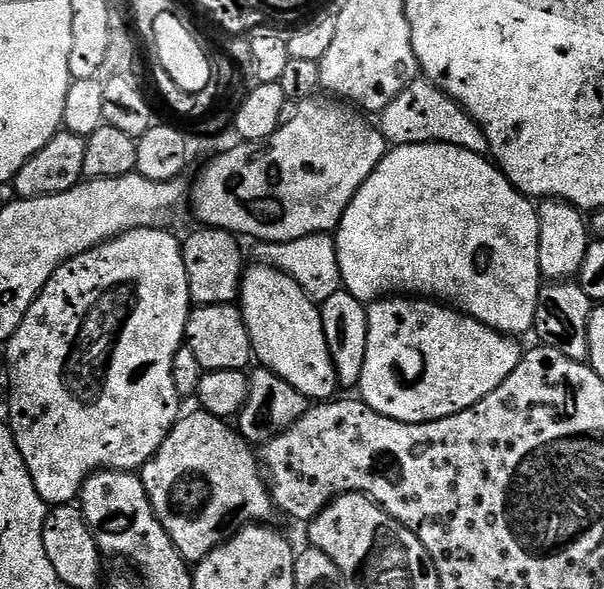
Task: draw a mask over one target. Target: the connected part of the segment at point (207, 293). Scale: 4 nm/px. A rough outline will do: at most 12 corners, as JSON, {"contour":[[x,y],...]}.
{"contour":[[202,226],[184,236],[189,298],[238,302],[247,262],[238,236]]}

